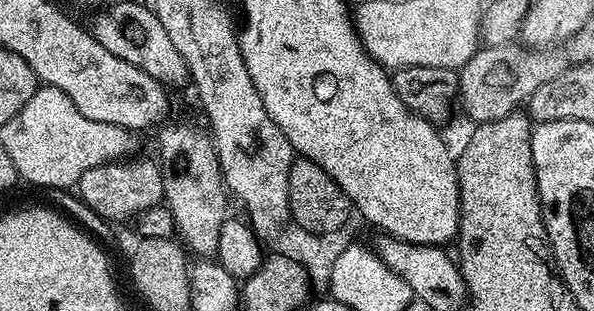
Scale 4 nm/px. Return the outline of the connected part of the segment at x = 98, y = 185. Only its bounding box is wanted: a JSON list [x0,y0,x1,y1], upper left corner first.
[76,160,164,224]

